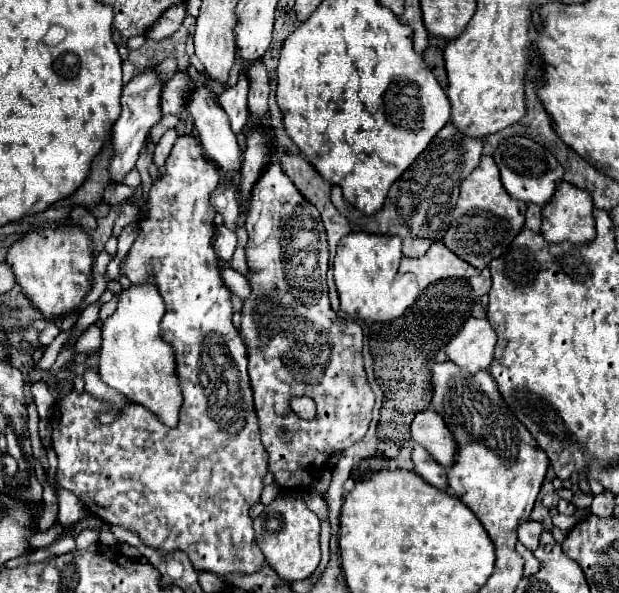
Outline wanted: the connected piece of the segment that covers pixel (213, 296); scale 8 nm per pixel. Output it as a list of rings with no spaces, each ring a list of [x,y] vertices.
[[[178,135],[162,175],[150,187],[148,209],[138,221],[138,237],[120,263],[122,273],[132,284],[145,283],[153,277],[166,303],[162,337],[172,345],[188,347],[178,359],[178,377],[184,393],[178,427],[170,429],[142,405],[128,403],[126,409],[118,411],[118,419],[104,429],[96,415],[108,411],[108,405],[92,399],[88,393],[78,395],[76,391],[56,403],[50,427],[54,427],[52,449],[58,455],[56,481],[60,487],[72,491],[88,513],[100,517],[104,523],[134,531],[146,545],[164,553],[184,551],[196,571],[212,571],[224,577],[228,573],[256,573],[264,563],[264,555],[254,541],[248,511],[260,501],[264,489],[262,477],[268,473],[268,453],[260,441],[258,417],[252,403],[246,347],[232,325],[232,293],[222,281],[220,261],[212,245],[216,211],[210,205],[210,193],[218,181],[218,167],[208,163],[200,143],[192,135]]]

